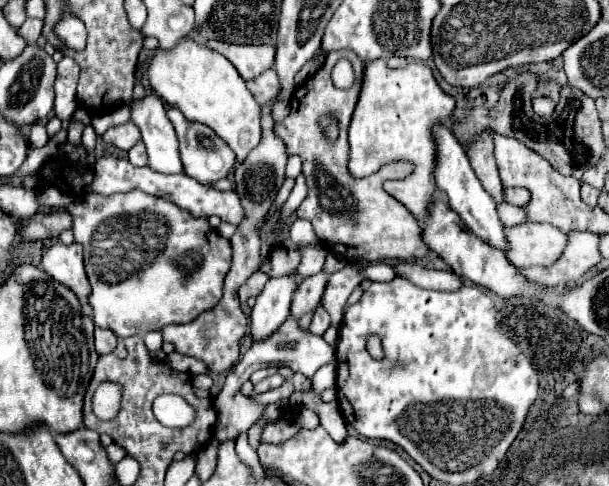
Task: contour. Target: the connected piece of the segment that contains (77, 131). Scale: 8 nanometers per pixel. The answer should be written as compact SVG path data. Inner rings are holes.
M69 121L67 140L70 144L77 147L82 144L81 137L85 126L79 122Z

